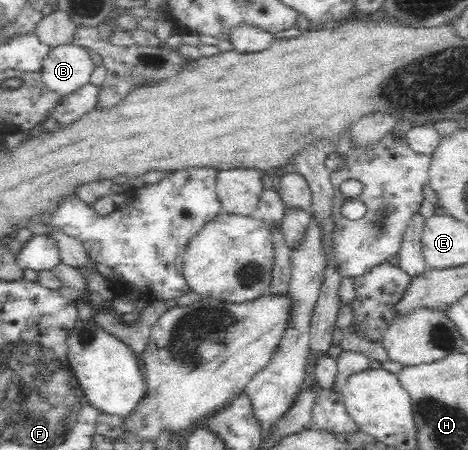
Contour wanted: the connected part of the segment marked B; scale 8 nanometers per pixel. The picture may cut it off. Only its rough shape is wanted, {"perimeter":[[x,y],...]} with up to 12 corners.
{"perimeter":[[57,45],[39,78],[62,98],[89,82],[84,47]]}

